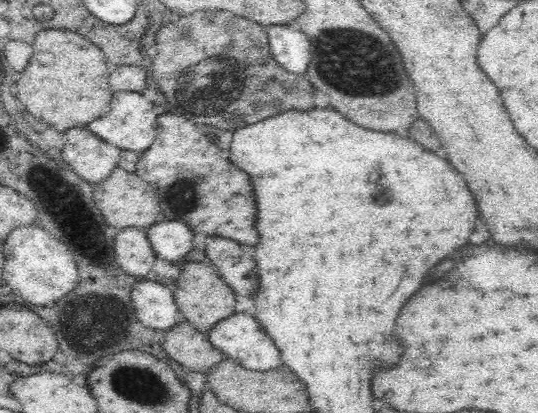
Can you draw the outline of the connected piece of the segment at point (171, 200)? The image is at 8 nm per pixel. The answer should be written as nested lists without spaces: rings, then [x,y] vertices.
[[[168,110],[157,115],[155,120],[155,141],[152,146],[140,154],[136,163],[135,173],[155,190],[162,216],[166,220],[177,220],[189,225],[193,232],[201,232],[207,237],[221,236],[242,245],[256,246],[259,243],[259,234],[256,232],[256,200],[252,192],[251,178],[247,172],[232,163],[232,172],[222,172],[226,168],[226,160],[220,158],[220,148],[212,138],[207,137],[203,129],[175,111]]]

